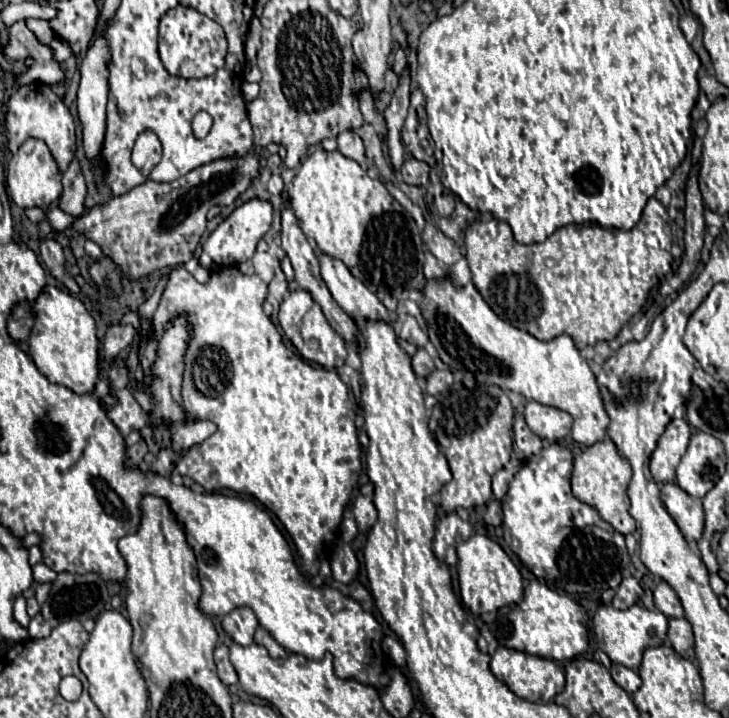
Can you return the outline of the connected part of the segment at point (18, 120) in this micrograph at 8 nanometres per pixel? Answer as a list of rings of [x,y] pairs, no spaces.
[[[42,82],[20,86],[16,92],[12,92],[12,96],[6,102],[4,126],[6,126],[6,136],[8,136],[8,148],[12,154],[22,146],[26,138],[38,138],[38,140],[44,140],[48,148],[52,150],[60,172],[64,172],[74,158],[76,134],[74,134],[72,114],[64,106],[64,102],[50,90],[50,86]]]

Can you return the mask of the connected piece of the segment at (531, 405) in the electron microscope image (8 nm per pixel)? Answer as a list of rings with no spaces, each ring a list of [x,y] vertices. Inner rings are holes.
[[[528,402],[524,410],[524,418],[536,436],[546,438],[550,442],[562,440],[572,428],[572,416],[568,412],[552,406],[544,406],[540,402]]]

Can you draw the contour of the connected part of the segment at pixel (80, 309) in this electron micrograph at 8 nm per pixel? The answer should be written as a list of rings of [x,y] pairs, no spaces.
[[[44,286],[38,298],[32,304],[34,314],[34,326],[30,330],[30,356],[38,370],[54,384],[62,384],[78,394],[90,394],[94,390],[94,384],[98,380],[98,338],[96,338],[96,324],[86,306],[72,298],[68,292],[58,290],[56,286]]]

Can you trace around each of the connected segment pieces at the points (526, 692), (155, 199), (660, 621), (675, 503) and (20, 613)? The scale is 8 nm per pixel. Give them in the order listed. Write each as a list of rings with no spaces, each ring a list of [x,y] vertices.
[[[498,646],[496,652],[492,654],[492,660],[490,660],[490,670],[494,672],[494,676],[498,680],[502,680],[514,694],[518,694],[520,698],[530,700],[530,702],[550,702],[558,694],[558,690],[564,682],[562,680],[564,670],[558,668],[558,666],[560,664],[554,662],[554,660],[538,658],[538,656],[518,652],[518,650],[512,650],[512,648],[506,648],[506,646]]]
[[[258,156],[214,160],[170,184],[146,180],[128,194],[110,198],[106,204],[92,206],[88,212],[76,216],[70,228],[96,242],[104,256],[112,258],[122,270],[122,276],[130,280],[148,278],[156,270],[188,262],[206,230],[206,212],[214,204],[232,204],[252,184],[256,174]]]
[[[638,604],[628,610],[614,610],[612,606],[602,606],[594,614],[594,632],[600,650],[604,650],[612,662],[622,664],[630,670],[638,670],[642,662],[642,650],[646,650],[646,646],[662,646],[666,642],[668,618],[662,612],[650,612]]]
[[[664,484],[660,500],[688,542],[698,542],[704,530],[702,500],[686,494],[678,484]]]
[[[18,596],[16,602],[14,602],[14,620],[16,620],[22,628],[26,628],[28,622],[30,622],[30,618],[28,618],[28,614],[26,614],[26,598],[24,598],[24,596]]]

